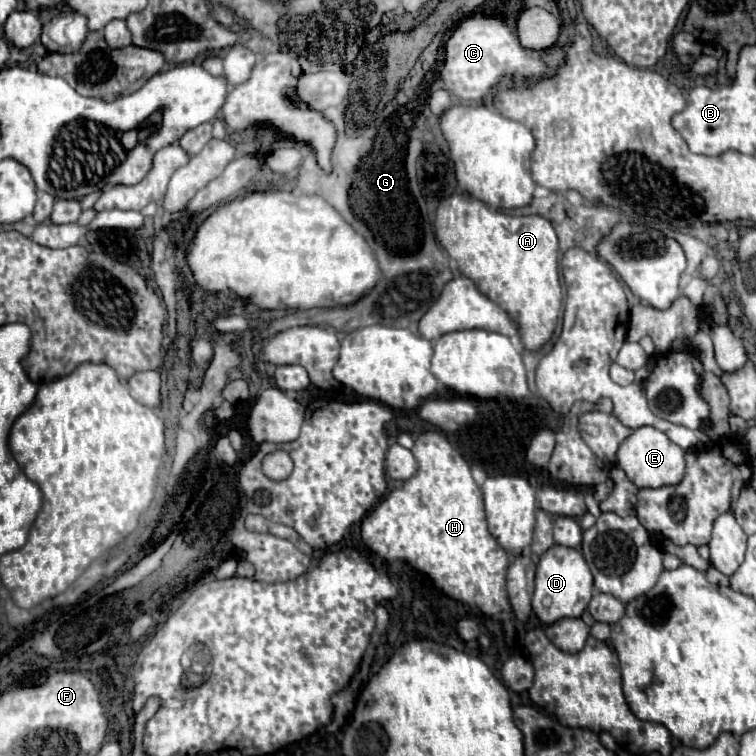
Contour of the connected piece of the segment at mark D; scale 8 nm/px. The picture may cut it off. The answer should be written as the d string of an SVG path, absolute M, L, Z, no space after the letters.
M552 545L538 561L536 565L536 589L532 597L532 609L536 617L544 623L550 625L562 617L580 617L584 609L590 603L592 597L592 573L578 549L572 547L562 547L562 545Z

